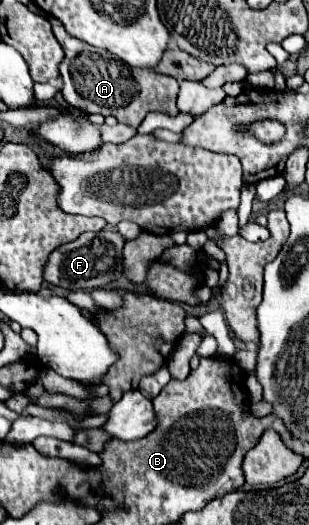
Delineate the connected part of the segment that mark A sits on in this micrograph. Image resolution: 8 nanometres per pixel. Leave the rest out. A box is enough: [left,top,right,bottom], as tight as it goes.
[47,17,179,127]

